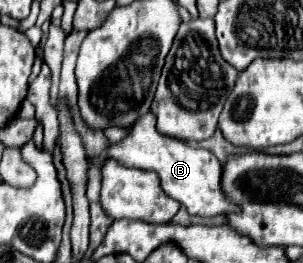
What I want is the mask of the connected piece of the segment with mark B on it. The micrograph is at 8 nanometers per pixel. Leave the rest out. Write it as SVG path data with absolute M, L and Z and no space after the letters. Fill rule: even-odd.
M152 112L142 114L130 128L126 128L126 136L120 142L112 142L108 148L108 156L114 158L122 166L154 170L160 176L160 184L164 192L178 200L190 214L196 216L224 216L230 210L238 210L230 204L222 190L220 190L220 174L222 164L220 160L202 148L192 148L186 142L166 136L156 130L156 116Z

